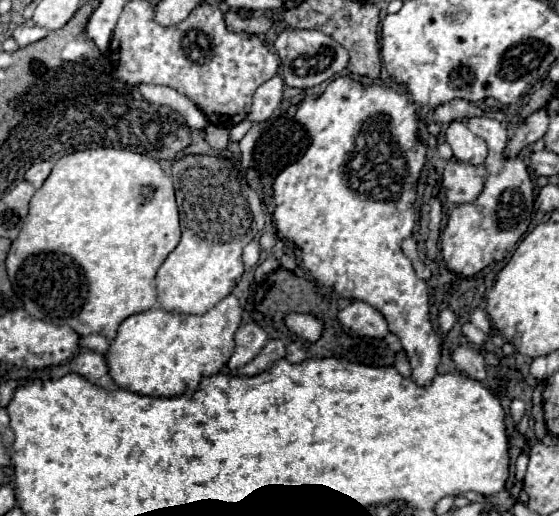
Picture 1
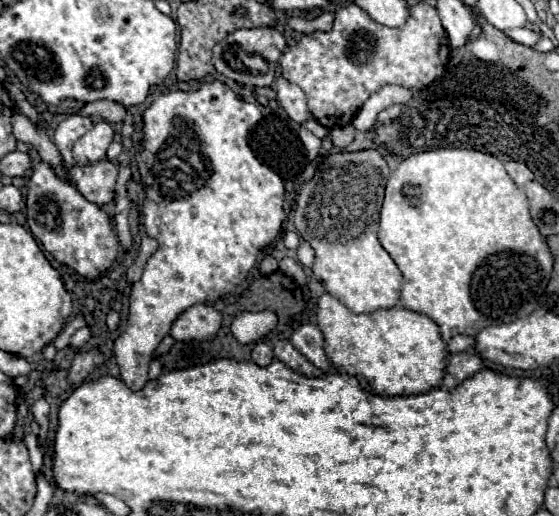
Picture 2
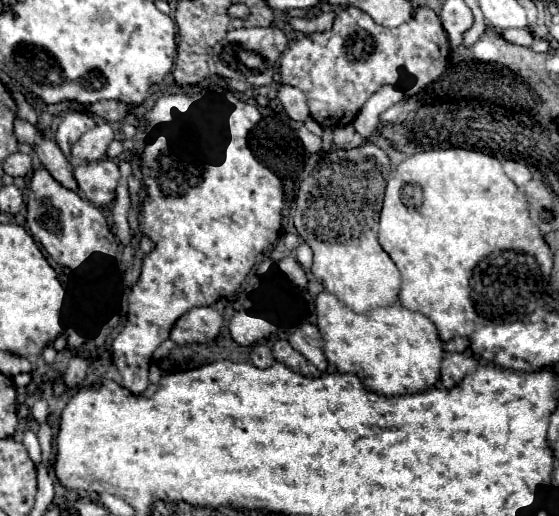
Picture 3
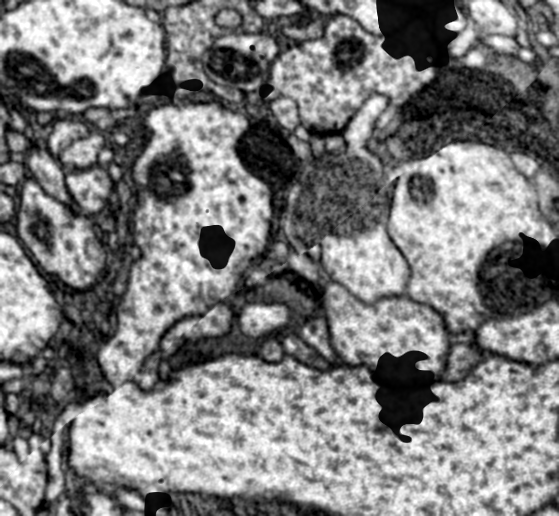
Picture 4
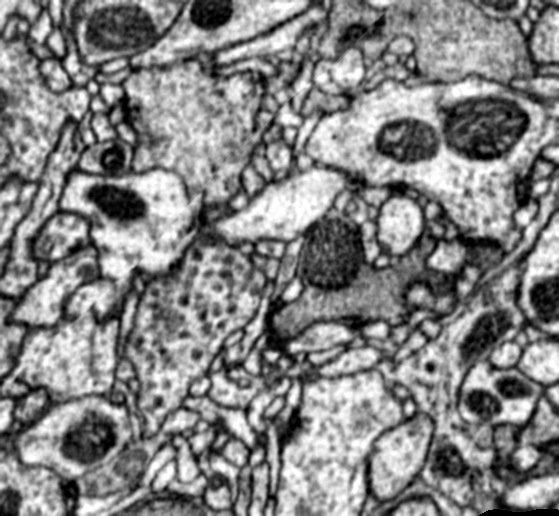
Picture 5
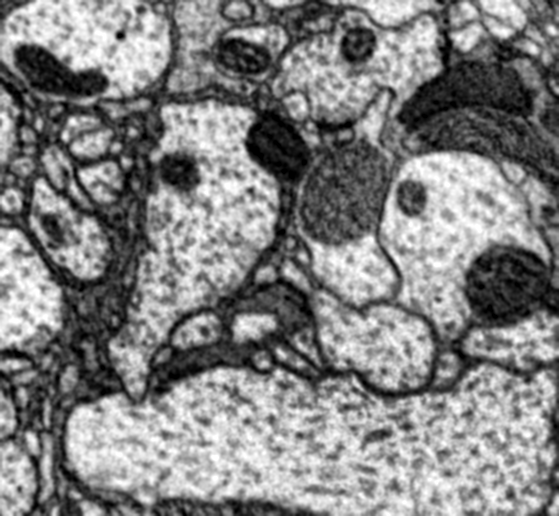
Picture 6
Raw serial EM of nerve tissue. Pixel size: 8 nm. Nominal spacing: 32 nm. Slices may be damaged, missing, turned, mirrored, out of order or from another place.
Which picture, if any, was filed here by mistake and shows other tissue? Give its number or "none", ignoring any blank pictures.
5

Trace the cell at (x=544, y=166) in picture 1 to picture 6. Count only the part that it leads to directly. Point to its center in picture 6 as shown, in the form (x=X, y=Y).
(x=24, y=167)

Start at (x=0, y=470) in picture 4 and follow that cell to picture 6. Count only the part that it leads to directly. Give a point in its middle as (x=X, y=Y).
(x=2, y=474)

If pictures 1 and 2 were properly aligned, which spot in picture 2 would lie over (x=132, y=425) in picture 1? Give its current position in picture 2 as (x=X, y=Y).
(x=426, y=425)

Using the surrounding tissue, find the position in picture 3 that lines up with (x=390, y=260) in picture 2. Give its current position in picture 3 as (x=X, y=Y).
(x=390, y=260)

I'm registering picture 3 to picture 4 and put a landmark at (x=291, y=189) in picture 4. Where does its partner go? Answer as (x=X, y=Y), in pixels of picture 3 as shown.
(x=301, y=181)

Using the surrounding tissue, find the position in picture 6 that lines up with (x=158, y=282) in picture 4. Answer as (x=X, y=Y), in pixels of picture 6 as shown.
(x=168, y=274)

